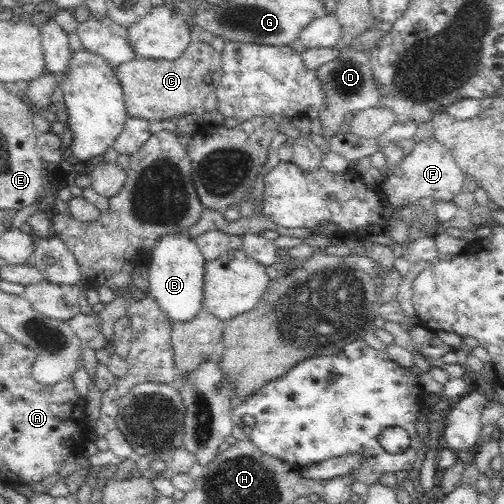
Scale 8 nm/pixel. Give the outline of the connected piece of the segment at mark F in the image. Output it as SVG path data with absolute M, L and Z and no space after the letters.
M434 137L421 138L421 141L414 145L411 154L398 162L387 182L382 184L382 192L390 205L397 209L414 205L420 198L427 196L432 196L435 200L449 201L463 191L465 175L449 148Z

